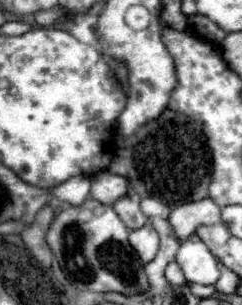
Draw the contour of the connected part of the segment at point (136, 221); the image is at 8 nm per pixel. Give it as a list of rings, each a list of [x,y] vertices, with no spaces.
[[[125,197],[119,199],[113,207],[119,211],[119,217],[127,223],[127,227],[135,229],[135,227],[141,227],[145,223],[145,217],[141,211],[137,211],[137,205],[135,203],[129,205],[129,201],[125,201]]]

